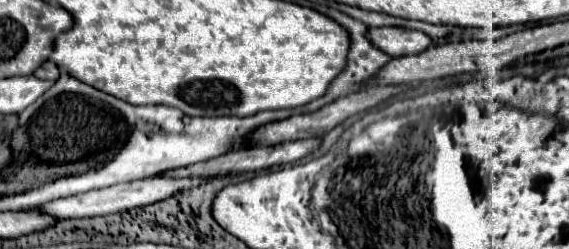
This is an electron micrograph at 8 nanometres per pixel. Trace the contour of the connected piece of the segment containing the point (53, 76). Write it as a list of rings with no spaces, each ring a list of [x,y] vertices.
[[[44,62],[36,72],[34,72],[34,76],[36,78],[40,78],[40,80],[58,80],[58,76],[60,76],[60,68],[54,64],[54,62]]]

